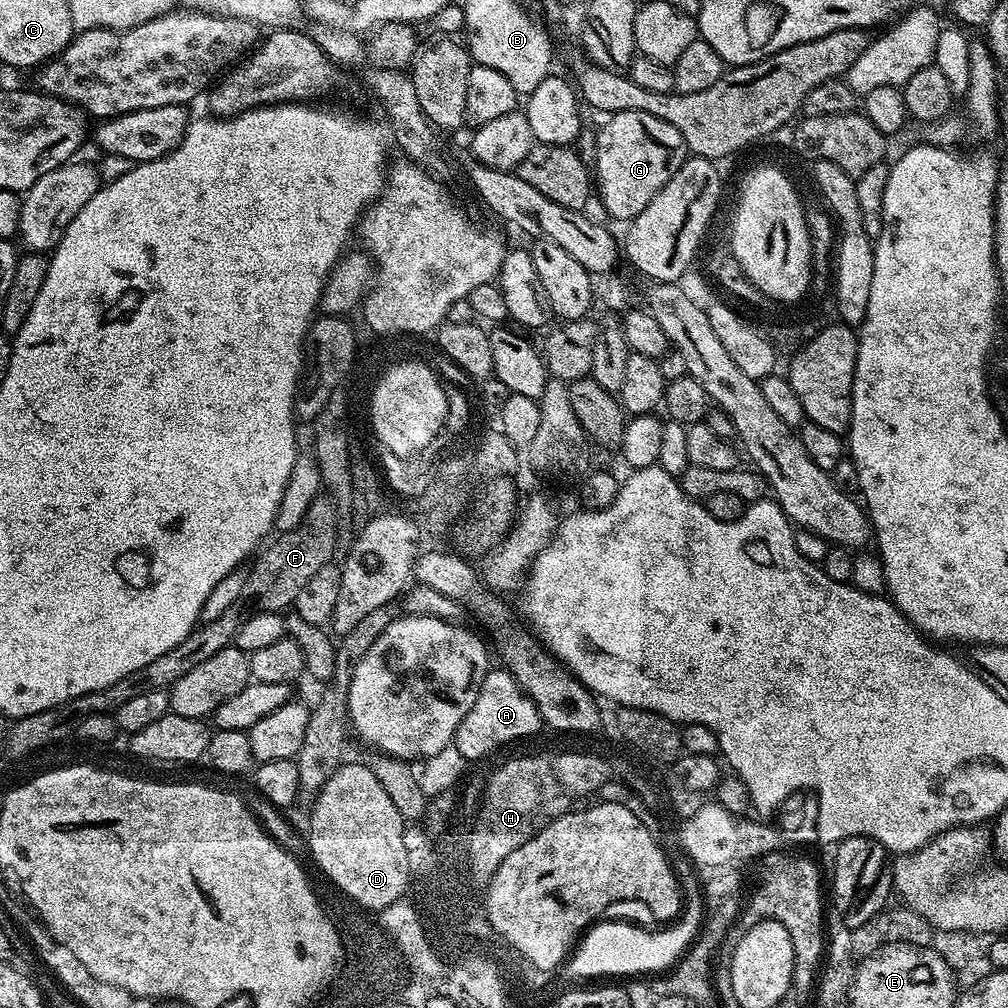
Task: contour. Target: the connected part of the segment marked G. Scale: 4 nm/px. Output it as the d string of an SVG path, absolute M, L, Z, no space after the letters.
M638 110L614 112L600 128L596 136L596 168L594 164L594 188L600 192L600 204L616 220L630 222L670 182L670 178L684 165L690 153L682 134L654 118L654 114L642 114Z

